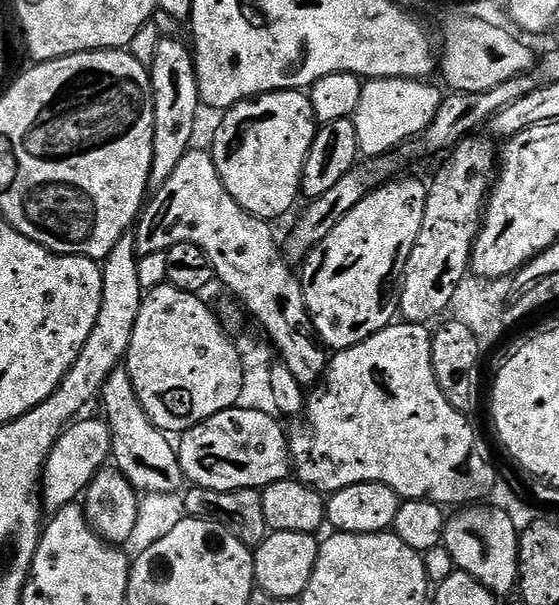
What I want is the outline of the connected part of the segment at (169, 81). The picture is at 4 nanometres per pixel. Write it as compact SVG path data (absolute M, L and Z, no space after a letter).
M162 37L151 64L153 81L153 108L155 125L153 126L153 164L149 170L150 196L157 195L163 185L175 173L175 165L191 150L191 133L195 121L202 110L201 90L197 84L197 69L194 56L177 39Z

